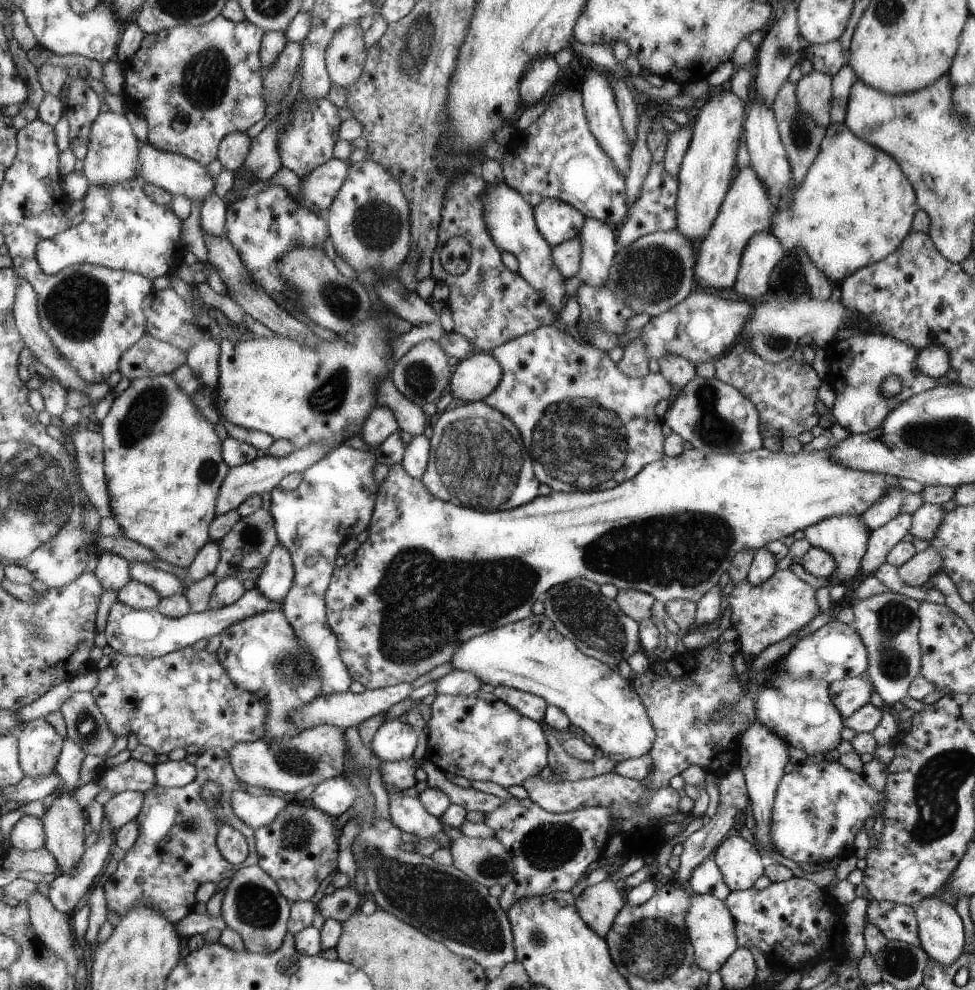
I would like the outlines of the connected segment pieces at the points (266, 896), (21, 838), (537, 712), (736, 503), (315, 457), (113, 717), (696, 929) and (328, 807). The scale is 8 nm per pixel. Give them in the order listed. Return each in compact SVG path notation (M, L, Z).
M251 865L231 878L222 900L222 918L226 926L242 936L246 950L260 954L278 950L288 932L291 902L280 893L276 882L259 866Z
M24 816L11 832L13 845L24 851L36 851L47 847L45 820L36 816Z
M502 685L494 687L493 694L498 700L510 704L523 715L534 719L536 722L543 721L546 709L549 707L548 702L544 698Z
M687 446L678 456L666 456L647 465L635 478L618 484L615 488L599 490L578 490L577 492L552 491L548 496L538 496L533 502L518 506L511 510L474 510L468 506L455 506L432 495L421 479L413 478L401 463L390 467L386 479L379 485L377 503L374 506L373 520L370 531L361 539L360 548L339 569L334 570L328 592L325 594L325 604L328 608L328 622L334 634L339 638L341 657L349 667L353 680L357 680L366 689L378 689L402 682L412 683L414 680L430 672L438 665L453 660L454 653L469 641L470 638L481 635L510 622L529 618L533 614L533 606L539 600L539 595L549 593L554 586L562 585L573 579L584 578L600 584L612 584L620 589L633 589L651 596L663 603L683 599L698 603L715 585L719 584L722 574L732 566L733 559L742 549L757 550L766 546L772 540L785 539L787 536L800 535L804 529L816 525L824 518L846 516L846 514L864 514L866 510L878 502L890 488L899 486L898 478L860 470L850 470L841 463L830 458L829 450L814 452L800 451L788 455L783 451L770 452L766 448L750 450L749 452L714 452L704 454L702 450Z
M314 444L314 446L304 446L300 450L294 450L288 457L276 458L271 455L262 456L255 458L252 462L237 467L230 467L230 472L220 488L216 513L221 515L229 513L230 510L237 509L252 494L263 495L265 492L271 492L280 485L282 478L294 472L303 474L307 469L310 469L310 466L322 461L330 452L331 450L328 450L322 444L318 444L318 446Z
M188 646L165 654L164 656L153 658L127 655L124 654L124 652L119 651L114 651L111 656L113 657L111 665L99 672L100 678L98 680L98 685L92 691L100 703L104 714L108 717L110 730L114 732L114 736L116 736L116 738L120 736L127 736L128 738L132 734L136 734L140 745L152 748L156 754L168 755L168 753L171 750L174 750L174 748L187 749L190 745L196 745L198 748L204 749L220 748L230 752L230 750L239 743L257 741L258 739L265 737L266 733L269 732L269 727L266 726L266 721L269 720L269 712L271 709L270 702L268 702L264 696L260 698L260 696L256 696L256 694L252 694L252 692L249 692L248 690L242 690L240 686L237 686L237 683L230 678L229 672L221 662L221 659L218 658L218 652L210 653L205 649L195 650L193 646Z
M694 893L693 902L685 920L690 942L694 946L697 965L710 973L718 972L740 946L737 942L735 918L727 905L727 901L710 894Z
M340 776L317 785L311 793L309 803L324 814L336 818L348 811L356 798L356 788L346 780L346 776Z

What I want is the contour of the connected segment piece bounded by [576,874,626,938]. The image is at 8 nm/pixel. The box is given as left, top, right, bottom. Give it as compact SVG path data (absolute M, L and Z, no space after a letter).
M613 876L595 885L585 888L576 898L576 906L582 918L594 930L606 938L606 934L613 928L617 914L625 905L625 890L616 887Z

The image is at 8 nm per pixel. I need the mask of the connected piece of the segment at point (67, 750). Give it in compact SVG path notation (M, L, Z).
M69 737L57 766L57 770L62 774L65 784L56 793L55 797L64 794L64 792L68 792L68 790L76 791L78 789L76 784L78 784L78 780L80 780L82 762L87 755L88 752Z

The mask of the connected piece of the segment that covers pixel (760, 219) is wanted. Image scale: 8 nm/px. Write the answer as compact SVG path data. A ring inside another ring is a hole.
M754 167L738 171L733 185L729 188L725 204L713 222L706 238L700 244L694 271L695 279L704 286L704 289L726 290L732 289L737 282L741 257L753 234L762 231L769 232L773 228L774 218L778 216L780 207L769 197L768 187L758 176Z

